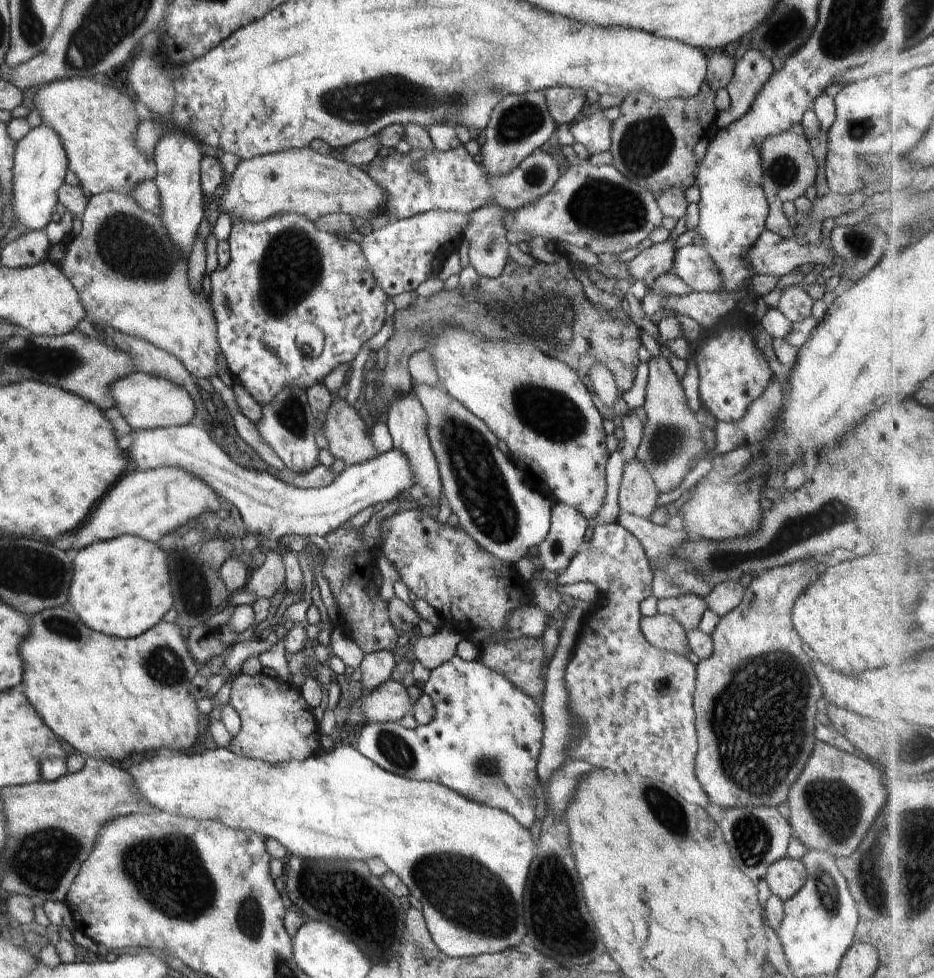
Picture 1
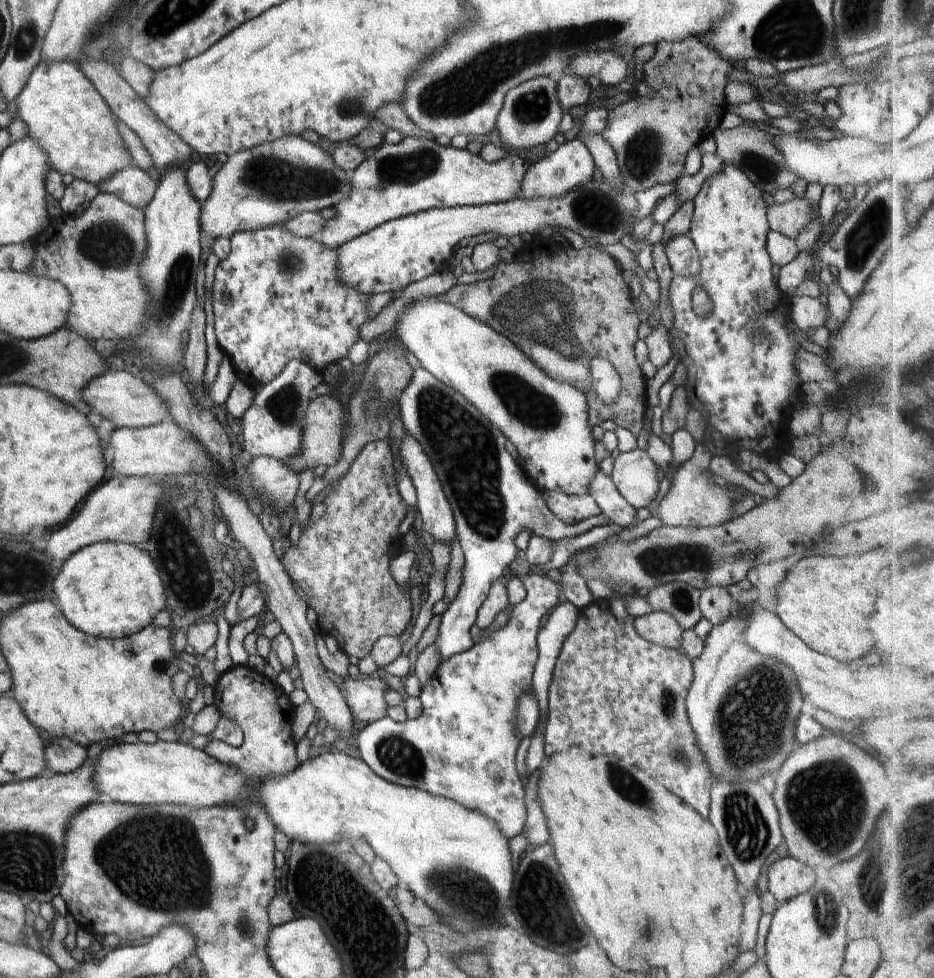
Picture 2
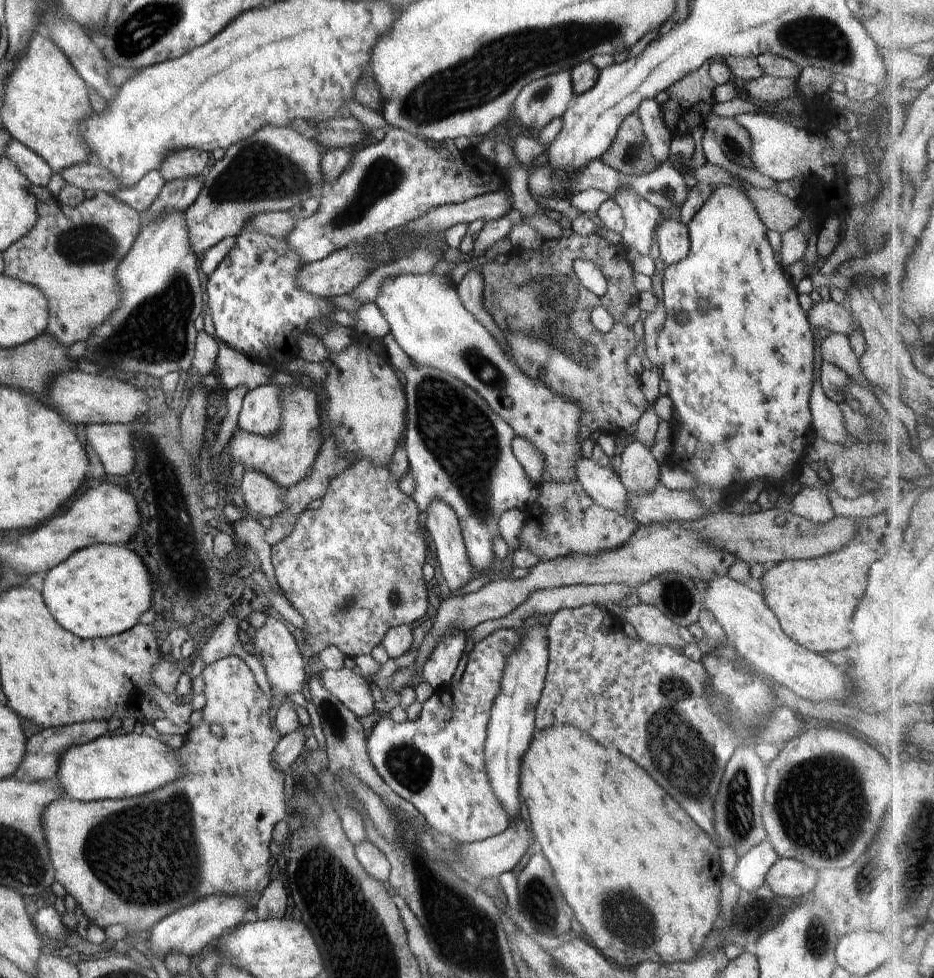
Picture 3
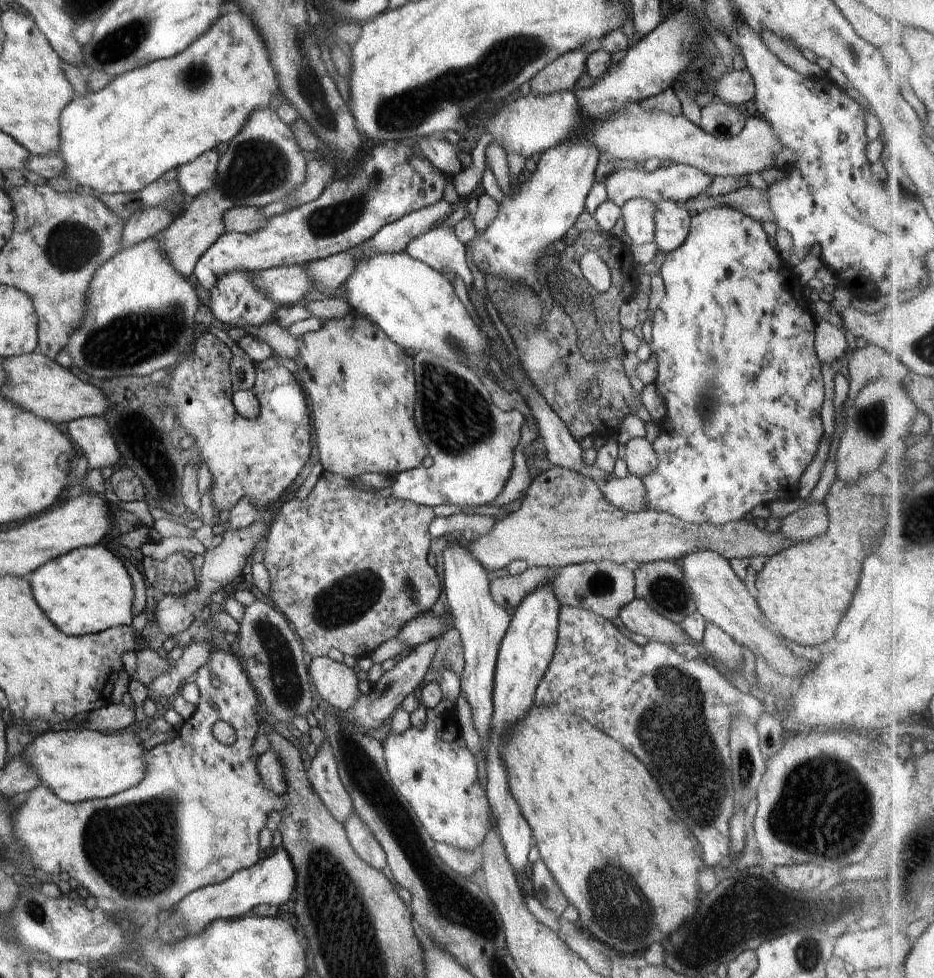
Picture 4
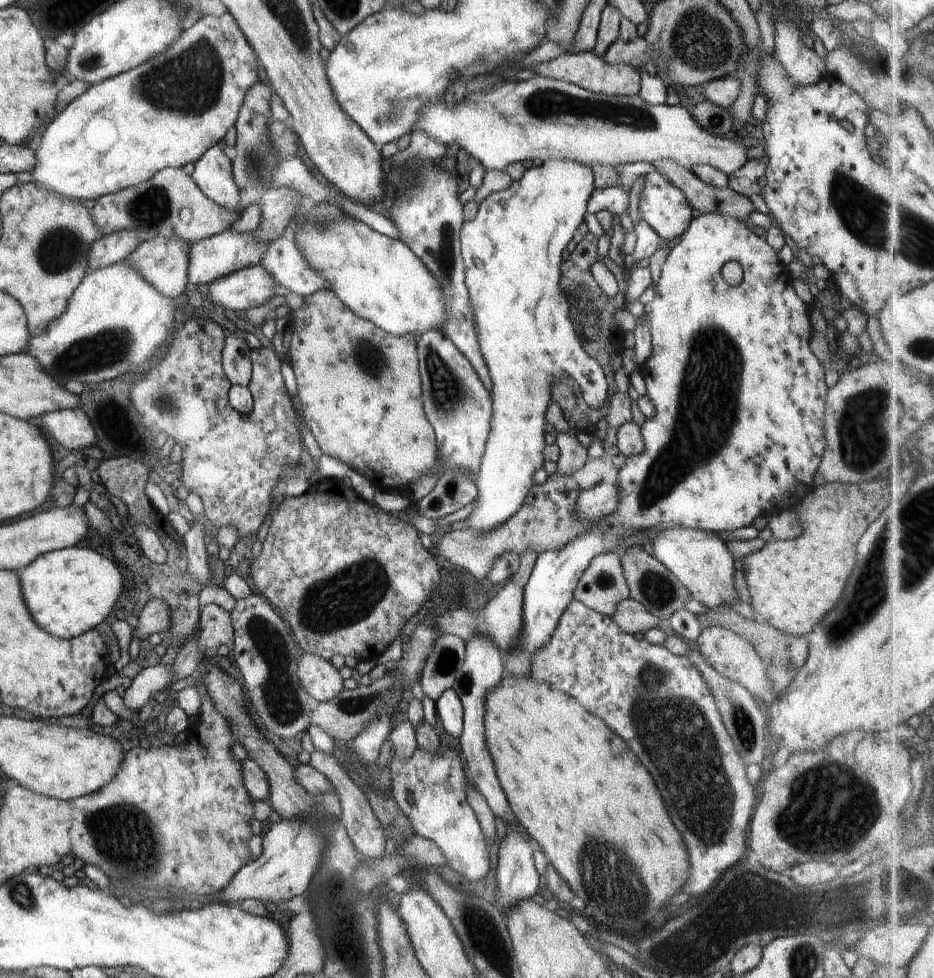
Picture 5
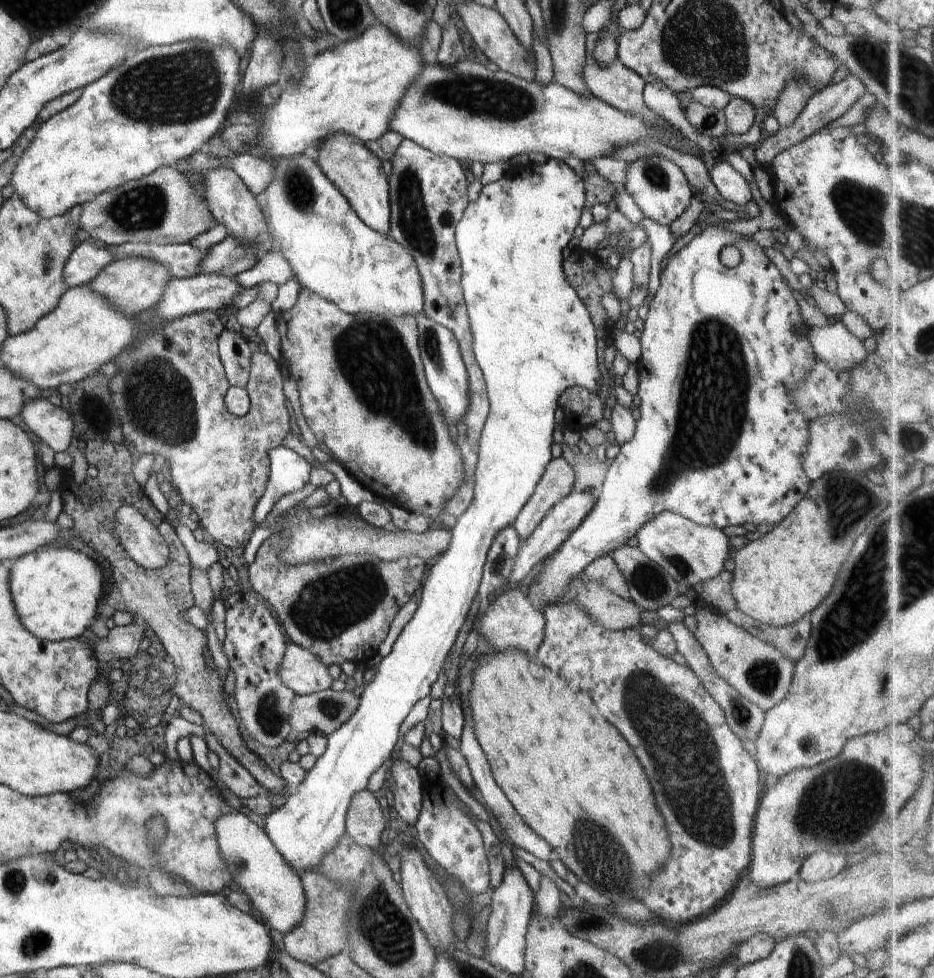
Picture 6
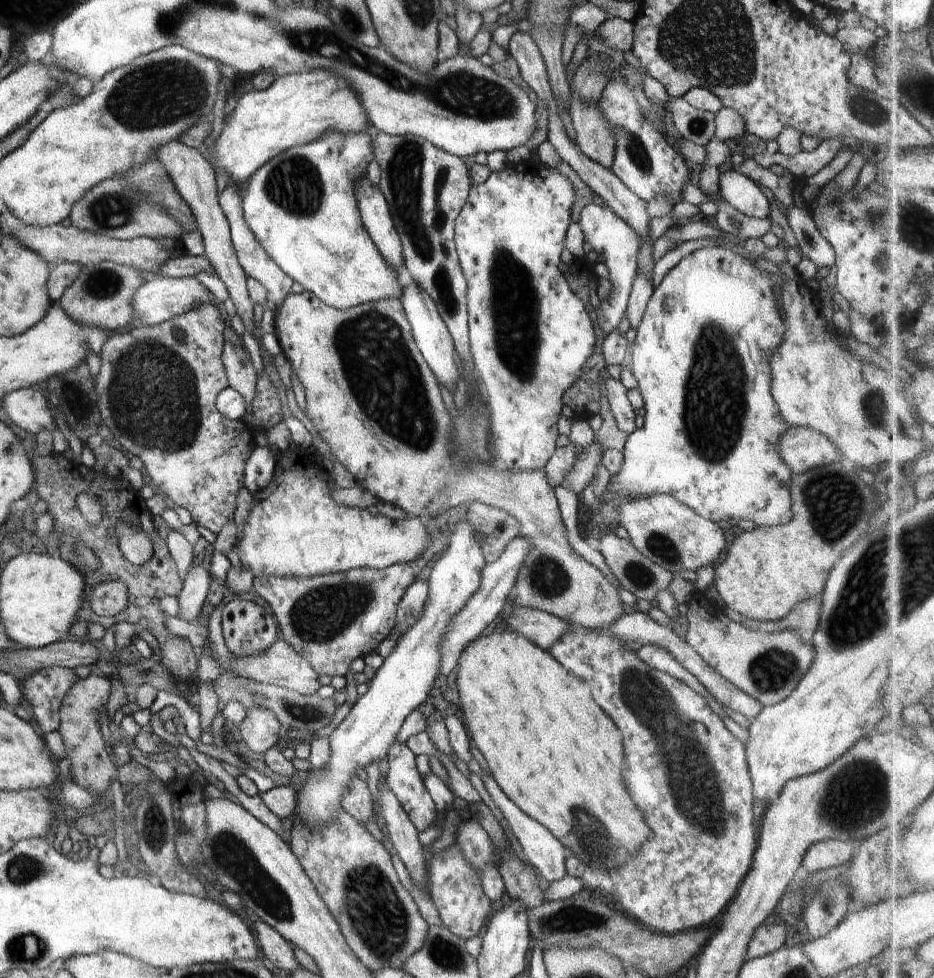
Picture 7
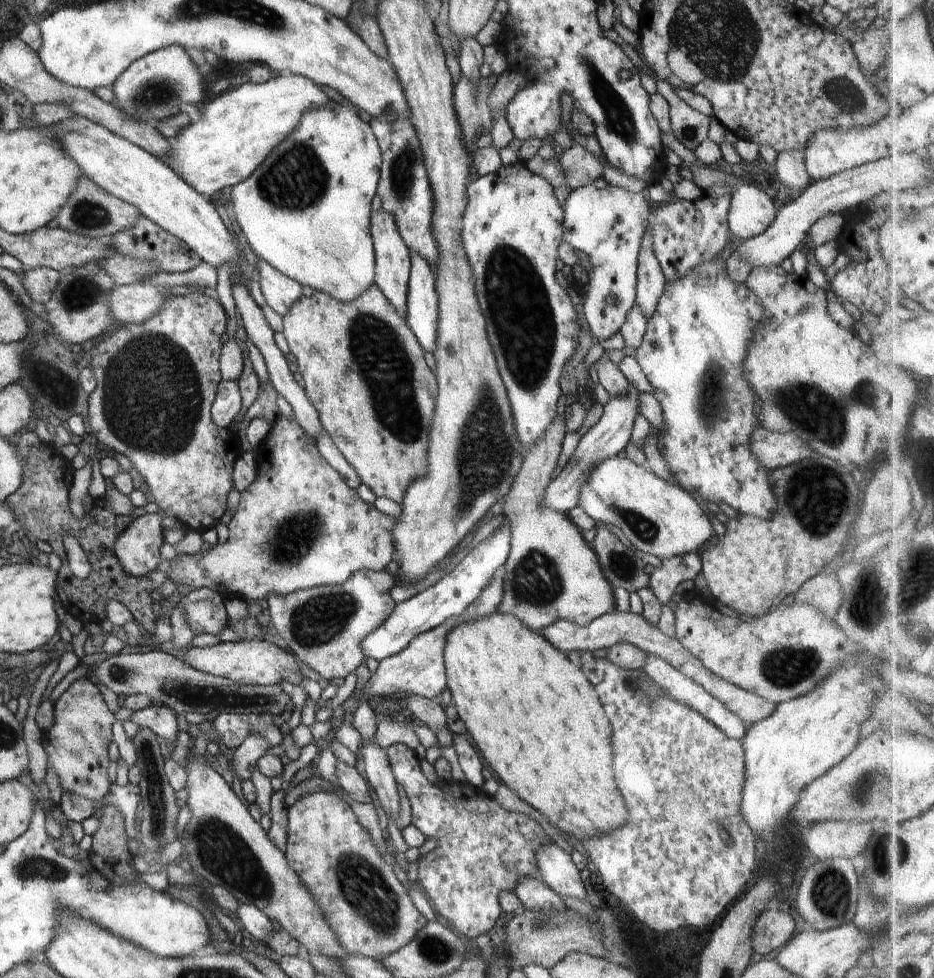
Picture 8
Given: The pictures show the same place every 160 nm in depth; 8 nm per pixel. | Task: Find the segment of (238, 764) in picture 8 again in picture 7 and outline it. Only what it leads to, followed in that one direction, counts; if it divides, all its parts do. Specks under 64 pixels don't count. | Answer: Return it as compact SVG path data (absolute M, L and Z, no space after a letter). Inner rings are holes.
M262 705L249 708L240 724L242 738L252 752L266 752L274 747L283 731L277 716Z

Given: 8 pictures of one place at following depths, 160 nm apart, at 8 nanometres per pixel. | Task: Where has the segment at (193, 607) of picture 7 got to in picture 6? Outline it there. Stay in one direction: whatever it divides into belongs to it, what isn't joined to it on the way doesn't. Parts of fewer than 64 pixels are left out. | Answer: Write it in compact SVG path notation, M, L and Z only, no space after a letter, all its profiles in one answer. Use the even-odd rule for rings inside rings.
M171 508L168 509L165 515L166 520L175 523L176 534L188 553L191 566L207 572L210 566L219 560L217 546L214 543L211 544L206 541L198 542L198 540L194 539L192 531L180 521L180 517Z

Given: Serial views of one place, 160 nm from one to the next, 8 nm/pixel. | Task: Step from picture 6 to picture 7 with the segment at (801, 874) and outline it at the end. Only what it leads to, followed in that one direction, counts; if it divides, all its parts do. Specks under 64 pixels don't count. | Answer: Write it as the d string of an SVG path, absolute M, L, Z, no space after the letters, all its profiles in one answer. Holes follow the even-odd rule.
M822 841L813 844L803 858L803 865L808 873L814 874L818 870L832 868L839 864L851 862L856 853L856 844L844 841Z

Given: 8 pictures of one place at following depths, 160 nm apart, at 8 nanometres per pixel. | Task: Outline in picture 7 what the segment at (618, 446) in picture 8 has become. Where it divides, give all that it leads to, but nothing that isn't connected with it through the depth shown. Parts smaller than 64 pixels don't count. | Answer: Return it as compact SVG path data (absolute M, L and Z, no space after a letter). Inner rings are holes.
M592 442L592 448L584 448L581 457L573 464L562 486L568 487L577 495L583 492L584 488L596 476L597 466L601 462L603 450L597 443Z

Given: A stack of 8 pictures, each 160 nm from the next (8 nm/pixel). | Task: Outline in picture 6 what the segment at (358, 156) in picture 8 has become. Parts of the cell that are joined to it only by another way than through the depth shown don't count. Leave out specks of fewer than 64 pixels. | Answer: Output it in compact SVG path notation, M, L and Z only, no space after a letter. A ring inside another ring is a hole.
M302 154L280 160L275 166L270 186L262 195L265 196L266 222L274 244L287 258L302 286L353 315L366 313L399 317L423 312L425 296L414 258L390 236L372 230L354 212L344 195L327 179L313 159Z

